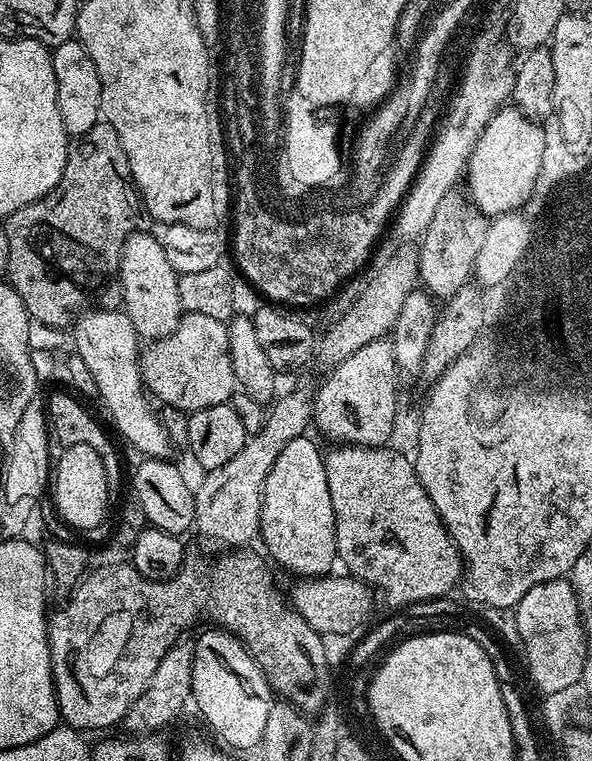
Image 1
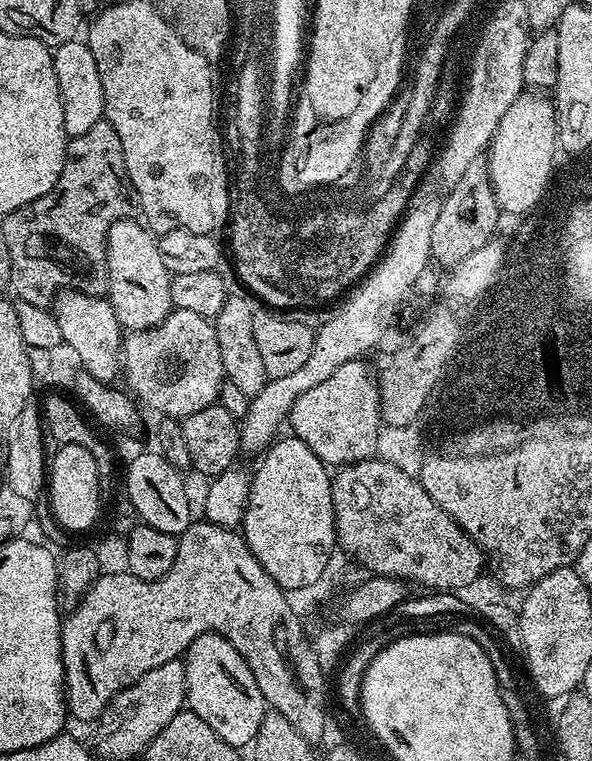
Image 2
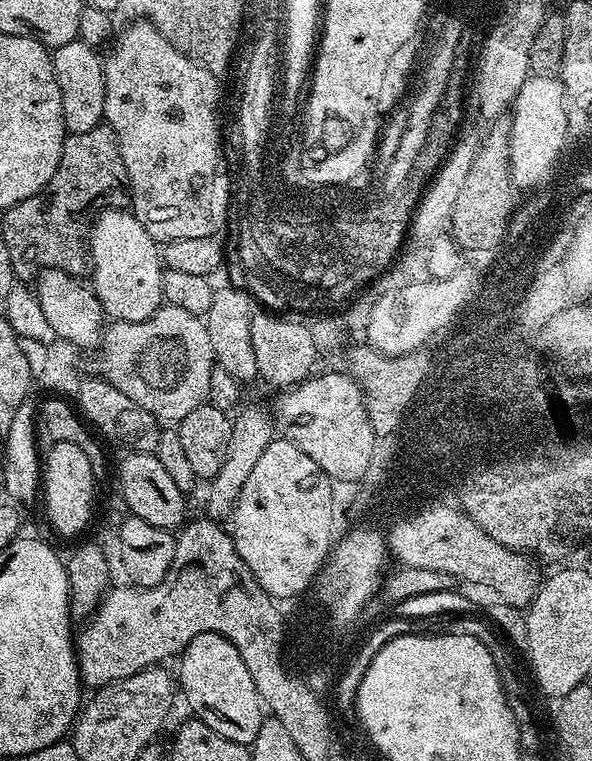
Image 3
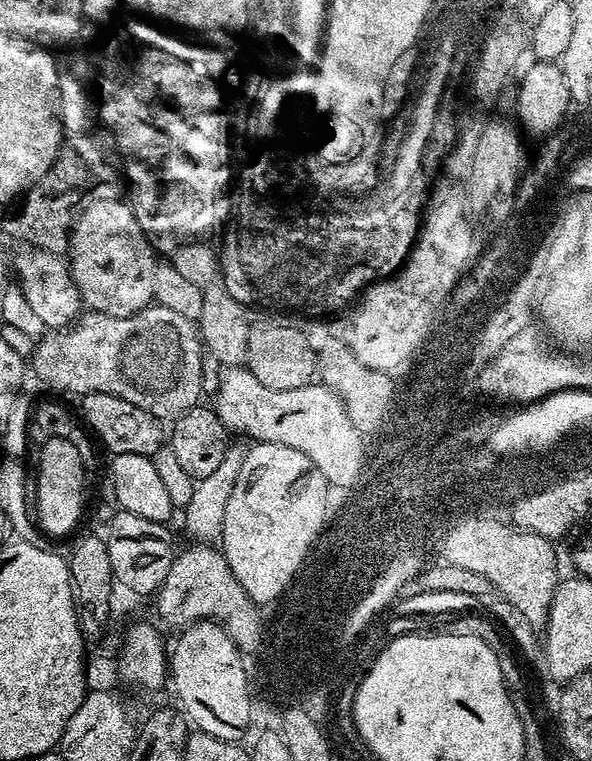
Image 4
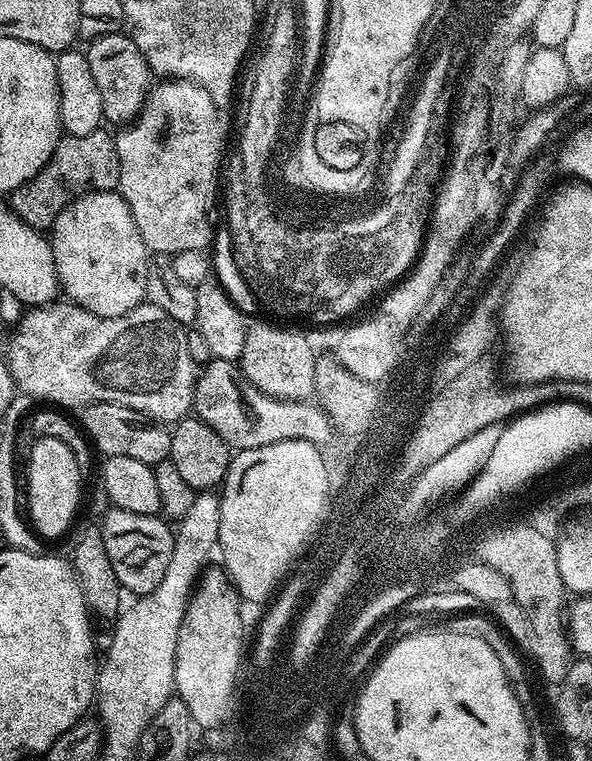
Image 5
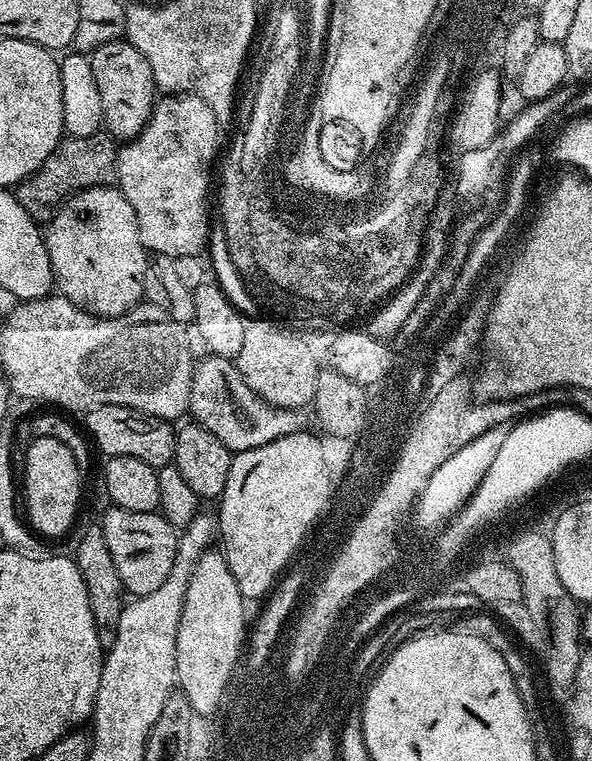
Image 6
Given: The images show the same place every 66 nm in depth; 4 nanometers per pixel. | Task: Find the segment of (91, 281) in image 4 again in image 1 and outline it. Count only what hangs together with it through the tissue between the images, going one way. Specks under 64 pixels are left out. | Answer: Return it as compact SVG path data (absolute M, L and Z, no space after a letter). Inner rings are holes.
M138 230L128 237L120 255L120 298L122 310L134 322L134 330L141 341L151 342L169 336L180 324L182 309L178 300L178 274L166 262L166 250L162 250L155 235L147 236Z

